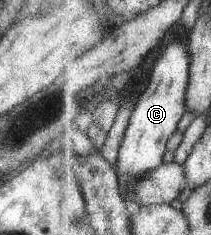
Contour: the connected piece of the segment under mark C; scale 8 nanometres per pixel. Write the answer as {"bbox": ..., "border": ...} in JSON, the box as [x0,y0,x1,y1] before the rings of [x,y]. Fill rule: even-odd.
{"bbox":[116,36,191,190],"border":[[[176,36],[165,48],[158,61],[152,68],[147,88],[137,98],[136,107],[130,118],[129,126],[121,144],[119,160],[117,160],[116,171],[119,175],[119,184],[122,189],[129,190],[137,182],[141,182],[151,170],[159,168],[163,164],[163,156],[167,152],[167,142],[169,138],[178,131],[179,122],[185,116],[187,110],[187,88],[189,88],[189,78],[191,74],[191,53],[189,52],[188,40],[183,42]]]}

